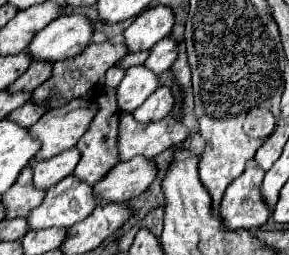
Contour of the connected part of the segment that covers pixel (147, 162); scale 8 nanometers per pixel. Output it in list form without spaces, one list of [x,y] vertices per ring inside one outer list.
[[[134,157],[126,163],[112,167],[104,179],[100,179],[92,191],[100,203],[124,203],[138,197],[154,179],[156,163],[154,159]]]

